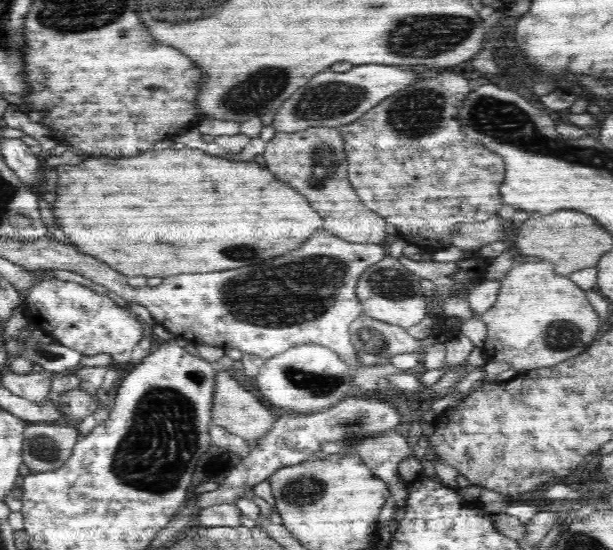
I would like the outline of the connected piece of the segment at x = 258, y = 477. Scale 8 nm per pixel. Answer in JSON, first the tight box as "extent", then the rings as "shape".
{"extent":[195,394,402,509],"shape":[[[356,394],[353,397],[345,397],[323,411],[305,414],[287,412],[278,417],[271,431],[251,447],[248,456],[238,461],[238,464],[229,470],[225,480],[217,488],[209,493],[197,495],[195,505],[198,509],[217,504],[233,505],[237,499],[243,499],[251,487],[265,481],[281,467],[317,459],[314,455],[323,443],[333,442],[343,446],[343,449],[348,450],[345,454],[355,453],[352,447],[359,441],[391,432],[401,423],[402,415],[396,407],[380,399],[364,398]]]}

